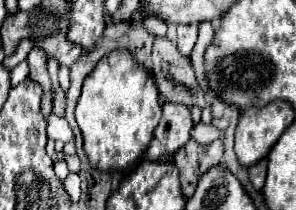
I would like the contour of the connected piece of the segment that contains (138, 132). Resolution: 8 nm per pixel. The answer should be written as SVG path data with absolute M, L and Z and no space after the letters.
M112 51L102 57L86 77L76 105L76 121L84 137L84 151L94 169L120 171L134 165L148 149L162 117L158 87L150 73L128 51Z

